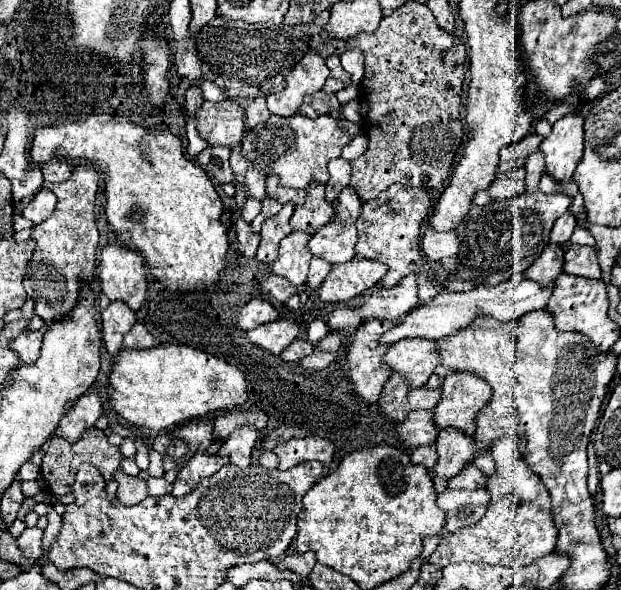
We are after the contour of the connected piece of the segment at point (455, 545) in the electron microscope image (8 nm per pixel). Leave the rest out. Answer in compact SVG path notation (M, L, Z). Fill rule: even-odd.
M503 436L491 444L495 474L487 480L485 486L491 494L485 518L481 518L471 528L463 528L457 530L455 534L443 536L437 550L429 558L431 564L443 568L453 562L469 560L469 562L521 568L555 550L557 530L551 518L549 492L543 486L541 478L535 472L531 472L531 468L525 464L523 458L517 456L517 450L519 450L519 440L513 436Z

